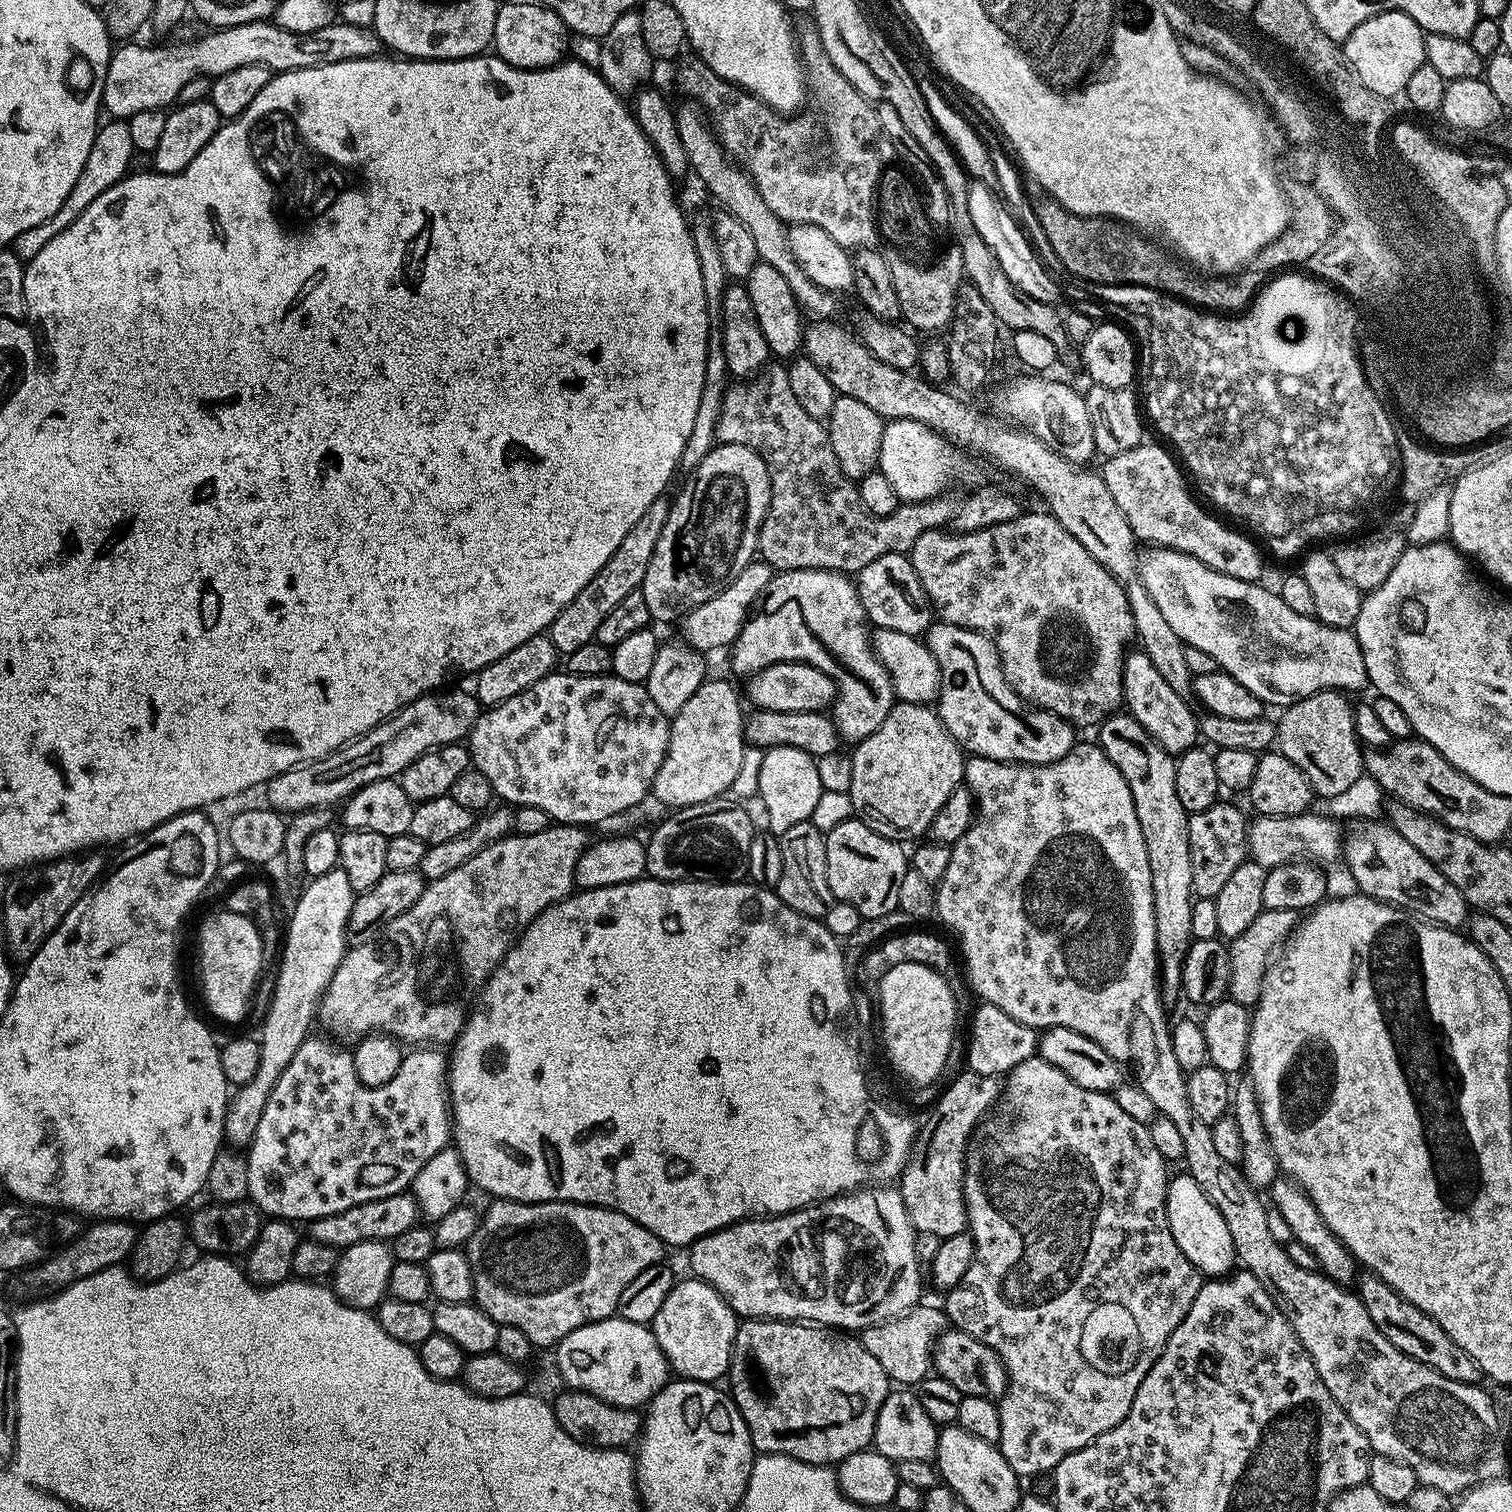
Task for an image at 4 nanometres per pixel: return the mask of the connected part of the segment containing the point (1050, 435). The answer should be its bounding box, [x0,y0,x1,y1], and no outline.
[1004,374,1098,465]

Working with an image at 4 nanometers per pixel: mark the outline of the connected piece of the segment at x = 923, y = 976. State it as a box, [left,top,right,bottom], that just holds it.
[878,964,956,1088]

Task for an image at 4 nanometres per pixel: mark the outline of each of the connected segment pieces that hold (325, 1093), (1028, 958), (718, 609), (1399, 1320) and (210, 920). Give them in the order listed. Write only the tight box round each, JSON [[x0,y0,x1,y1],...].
[[246,1038,450,1222],[934,742,1230,1178],[683,558,773,654],[1358,1275,1482,1385],[196,910,265,1024]]

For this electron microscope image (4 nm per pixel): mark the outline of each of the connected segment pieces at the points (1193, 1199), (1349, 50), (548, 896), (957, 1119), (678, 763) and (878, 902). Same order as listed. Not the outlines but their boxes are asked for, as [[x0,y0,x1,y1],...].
[[1166,1174,1234,1278],[1342,12,1425,98],[410,824,590,976],[902,1070,993,1236],[651,679,746,810],[824,819,910,920]]

